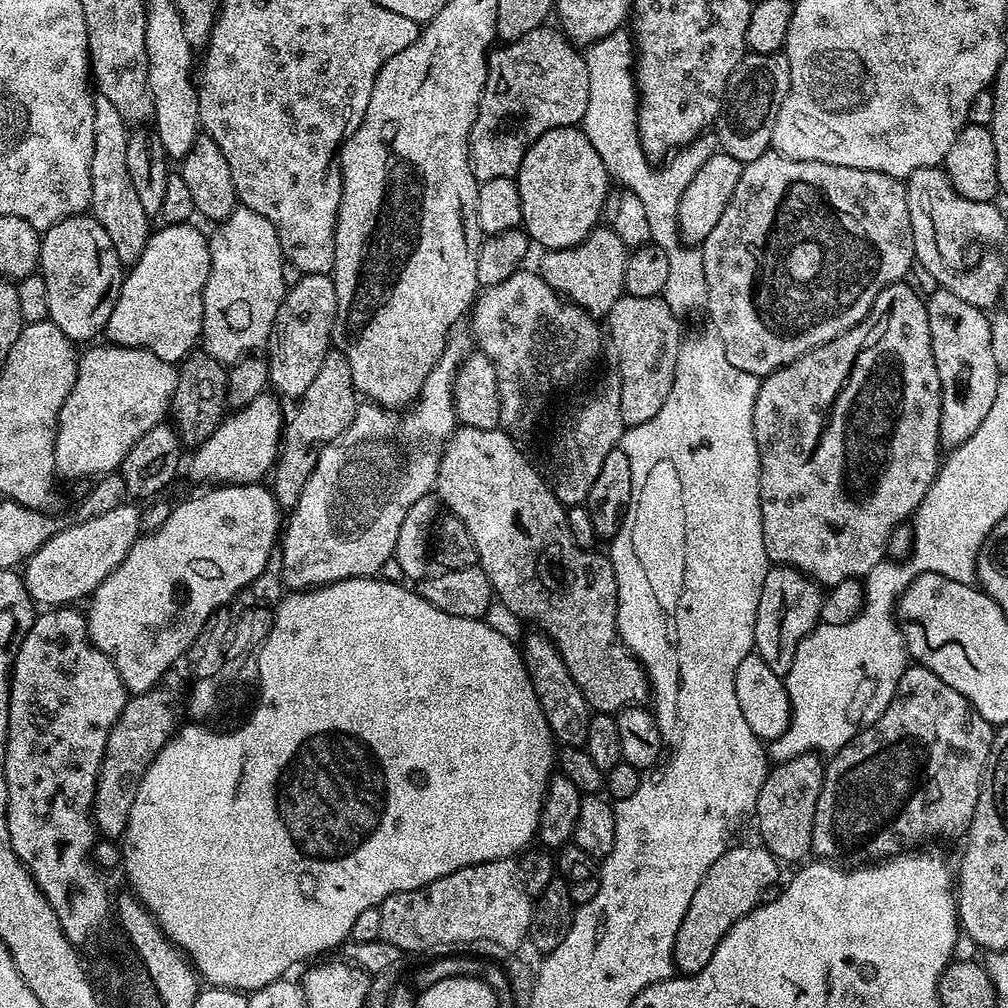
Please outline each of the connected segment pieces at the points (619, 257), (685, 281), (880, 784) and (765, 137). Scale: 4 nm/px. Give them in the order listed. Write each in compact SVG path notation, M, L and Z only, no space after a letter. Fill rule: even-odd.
M597 226L579 244L554 248L543 255L538 265L541 278L593 318L607 317L614 302L625 295L624 275L630 248L609 226Z
M624 30L614 31L609 36L587 45L583 54L586 70L590 74L590 102L586 102L586 114L582 121L584 133L586 138L590 138L590 146L598 150L598 158L602 158L611 179L618 180L616 182L619 185L638 194L639 201L646 208L651 243L662 246L670 262L662 304L669 307L675 316L684 318L687 312L694 311L699 304L701 307L707 301L708 295L706 266L702 266L700 248L681 239L679 202L682 201L683 191L690 185L695 172L717 151L717 141L708 134L699 136L675 154L669 155L659 166L654 166L640 144L633 37L629 33L627 36Z
M909 666L898 682L896 696L886 706L882 715L869 726L864 728L852 739L842 750L838 750L831 757L832 761L827 761L824 770L824 781L822 790L818 794L816 803L816 813L814 814L814 830L812 831L812 852L815 853L821 861L839 862L844 866L864 866L869 862L883 862L891 857L899 856L905 850L913 846L920 846L923 840L932 840L935 836L957 836L963 837L967 833L970 822L974 818L974 810L978 806L978 794L982 786L984 771L990 758L990 746L994 735L994 726L974 710L974 706L954 686L946 686L938 674L934 674L928 668L919 666Z
M749 51L745 54L742 62L738 62L734 74L730 74L720 117L714 125L714 132L722 151L733 155L743 165L769 151L772 148L774 122L778 118L782 102L788 97L789 90L790 62L783 51L770 54Z

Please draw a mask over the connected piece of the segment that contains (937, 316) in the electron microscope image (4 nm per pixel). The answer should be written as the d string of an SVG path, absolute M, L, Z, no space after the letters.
M937 287L936 292L927 293L928 317L930 318L930 338L934 350L934 366L938 366L938 378L942 382L942 414L940 415L940 443L945 449L953 450L974 434L986 413L994 402L994 394L998 390L1000 371L994 362L994 346L990 346L990 316L978 306L970 306L970 302L962 302L958 294L948 288Z

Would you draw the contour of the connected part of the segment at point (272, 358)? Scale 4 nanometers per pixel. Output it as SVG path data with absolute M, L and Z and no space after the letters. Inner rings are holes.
M323 272L301 275L285 291L284 301L282 306L278 306L278 318L266 345L268 383L273 389L277 388L275 391L285 401L299 401L306 394L306 386L314 382L322 366L322 358L326 358L330 351L335 317L336 291L331 275Z

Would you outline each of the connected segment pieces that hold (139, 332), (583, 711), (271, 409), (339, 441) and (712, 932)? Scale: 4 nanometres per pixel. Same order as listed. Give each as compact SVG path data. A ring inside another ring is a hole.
M191 223L160 226L148 237L141 256L127 269L118 302L110 310L110 322L103 331L107 343L150 350L150 354L175 365L197 347L204 331L204 287L210 274L210 250L208 236L192 227Z
M532 630L527 636L528 633L522 640L524 665L530 674L534 694L538 694L542 714L546 714L546 722L552 735L561 745L569 748L581 747L586 742L588 723L594 713L589 708L582 690L578 690L578 682L570 678L570 670L566 670L566 661L558 654L556 643L539 630Z
M258 395L244 407L229 411L214 434L195 445L193 452L196 453L188 464L188 472L194 479L212 480L208 482L220 486L255 484L271 473L282 447L286 416L280 413L281 401L275 395L268 395Z
M453 331L449 335L444 353L438 358L434 370L430 370L420 395L412 401L407 411L383 408L382 405L371 402L357 403L354 422L350 422L341 436L334 438L334 442L320 451L318 462L306 486L302 486L302 494L289 515L293 516L289 520L287 517L282 532L278 555L284 567L282 579L285 589L307 590L339 580L376 576L384 563L395 557L402 522L405 521L410 506L435 489L444 445L458 427L454 385L460 363L470 353L469 333L460 331Z
M730 846L710 866L710 870L698 882L698 890L694 890L694 898L690 898L690 910L686 910L686 918L682 918L682 926L678 926L678 934L674 938L674 954L672 963L677 973L692 976L700 972L714 958L714 950L718 950L718 942L726 938L726 934L745 916L761 903L762 890L773 887L780 876L781 861L777 860L767 848L736 848Z

